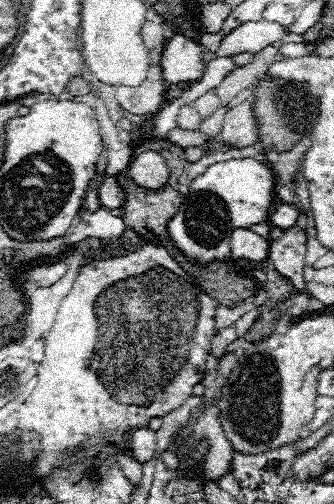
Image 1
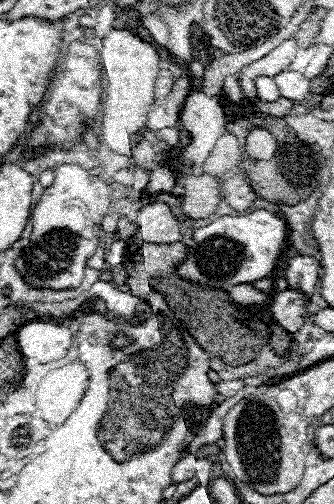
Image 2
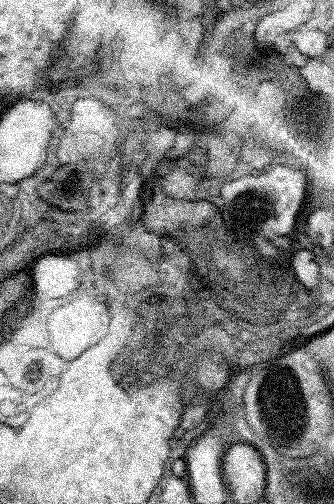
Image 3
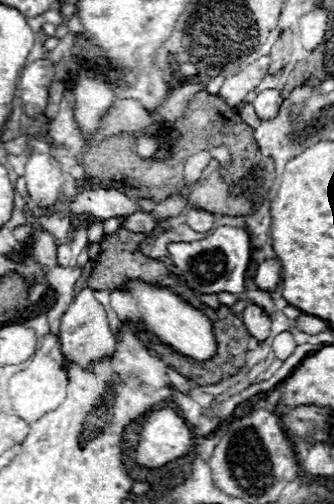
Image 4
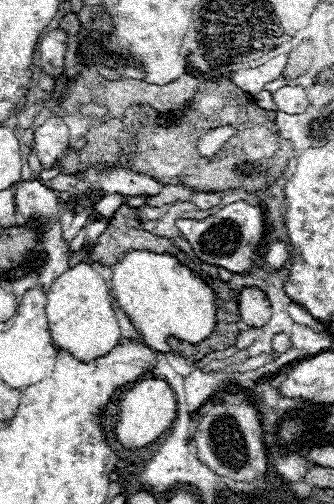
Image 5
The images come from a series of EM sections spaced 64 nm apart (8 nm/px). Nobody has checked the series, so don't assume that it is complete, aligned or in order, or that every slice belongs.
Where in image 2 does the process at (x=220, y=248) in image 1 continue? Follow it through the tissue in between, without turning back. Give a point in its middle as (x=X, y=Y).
(x=234, y=250)

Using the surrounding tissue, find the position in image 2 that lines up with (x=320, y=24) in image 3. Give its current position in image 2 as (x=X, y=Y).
(x=303, y=72)

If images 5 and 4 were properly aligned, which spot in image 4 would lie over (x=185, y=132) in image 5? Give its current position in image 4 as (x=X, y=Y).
(x=171, y=154)

